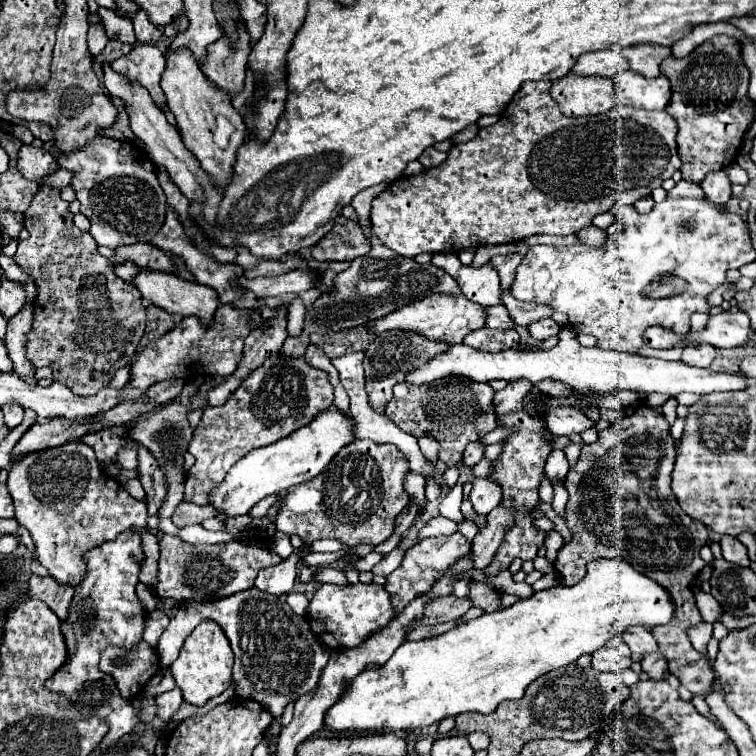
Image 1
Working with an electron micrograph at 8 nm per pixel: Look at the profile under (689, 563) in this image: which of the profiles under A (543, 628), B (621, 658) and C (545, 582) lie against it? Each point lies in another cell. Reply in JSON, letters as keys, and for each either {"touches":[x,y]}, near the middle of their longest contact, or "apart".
{"A":{"touches":[636,571]},"B":"apart","C":{"touches":[558,574]}}

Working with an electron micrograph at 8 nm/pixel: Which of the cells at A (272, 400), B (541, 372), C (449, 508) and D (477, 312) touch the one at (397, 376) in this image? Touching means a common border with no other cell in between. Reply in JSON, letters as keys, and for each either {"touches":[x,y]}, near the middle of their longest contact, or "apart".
{"A":"apart","B":{"touches":[426,361]},"C":"apart","D":{"touches":[413,332]}}

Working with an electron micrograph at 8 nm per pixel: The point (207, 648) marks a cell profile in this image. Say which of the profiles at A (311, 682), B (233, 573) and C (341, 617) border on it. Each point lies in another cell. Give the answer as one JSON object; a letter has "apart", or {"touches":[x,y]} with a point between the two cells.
{"A":{"touches":[224,635]},"B":"apart","C":"apart"}

